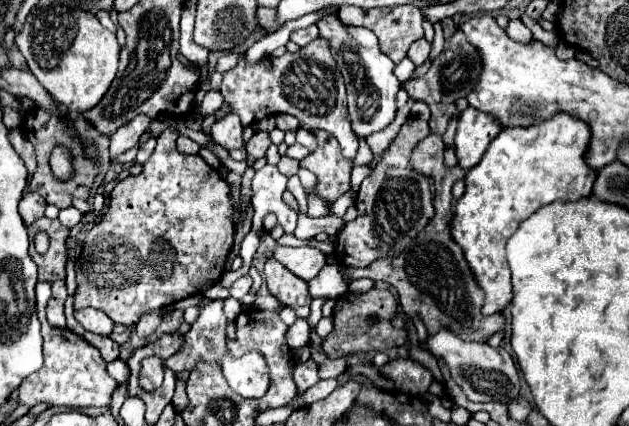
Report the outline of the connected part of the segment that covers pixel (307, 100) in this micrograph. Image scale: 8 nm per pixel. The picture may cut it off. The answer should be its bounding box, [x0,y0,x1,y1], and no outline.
[221,38,359,160]

